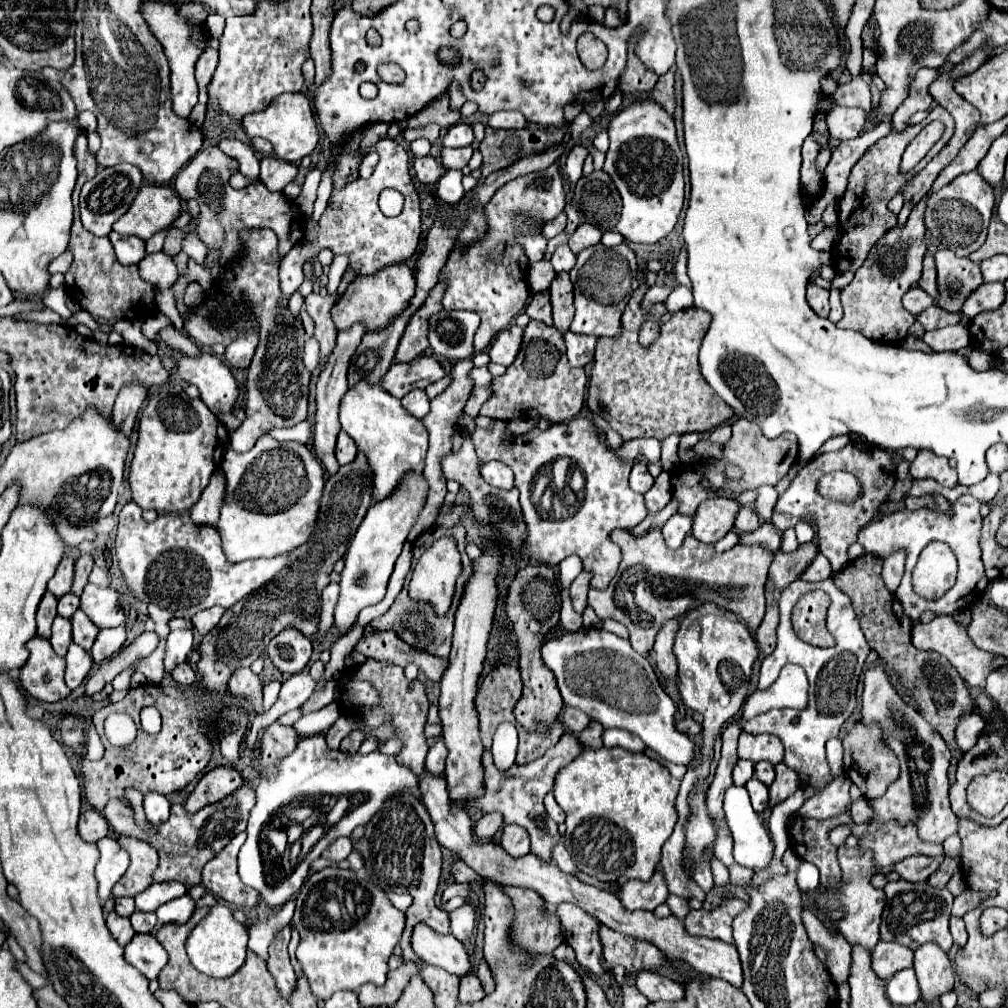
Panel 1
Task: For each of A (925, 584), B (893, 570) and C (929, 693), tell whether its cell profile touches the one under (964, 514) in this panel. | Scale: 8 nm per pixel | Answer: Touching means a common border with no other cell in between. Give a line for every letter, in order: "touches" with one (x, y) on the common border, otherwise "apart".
A: touches (915, 567)
B: touches (904, 564)
C: touches (902, 607)

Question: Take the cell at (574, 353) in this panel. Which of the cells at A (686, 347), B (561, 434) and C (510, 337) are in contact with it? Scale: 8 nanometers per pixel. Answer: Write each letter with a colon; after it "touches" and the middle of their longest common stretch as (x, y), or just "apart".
A: touches (594, 350)
B: apart
C: apart

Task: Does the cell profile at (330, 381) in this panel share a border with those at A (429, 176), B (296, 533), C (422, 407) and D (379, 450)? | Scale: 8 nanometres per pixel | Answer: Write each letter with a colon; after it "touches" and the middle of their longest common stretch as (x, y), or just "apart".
A: apart
B: touches (318, 460)
C: apart
D: touches (339, 408)

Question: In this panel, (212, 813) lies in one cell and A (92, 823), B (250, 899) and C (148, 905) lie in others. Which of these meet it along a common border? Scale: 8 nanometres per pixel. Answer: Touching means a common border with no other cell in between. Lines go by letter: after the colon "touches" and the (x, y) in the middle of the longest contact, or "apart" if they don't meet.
A: touches (106, 820)
B: touches (217, 854)
C: touches (173, 880)

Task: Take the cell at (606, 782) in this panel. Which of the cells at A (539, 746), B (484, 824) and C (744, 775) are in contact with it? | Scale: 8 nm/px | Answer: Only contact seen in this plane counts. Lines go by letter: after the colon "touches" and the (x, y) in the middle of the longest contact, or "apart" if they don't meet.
A: apart
B: apart
C: apart

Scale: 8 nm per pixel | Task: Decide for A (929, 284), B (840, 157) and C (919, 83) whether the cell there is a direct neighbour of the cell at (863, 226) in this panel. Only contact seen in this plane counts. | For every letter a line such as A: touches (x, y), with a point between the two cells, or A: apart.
A: apart
B: touches (855, 163)
C: touches (900, 130)

